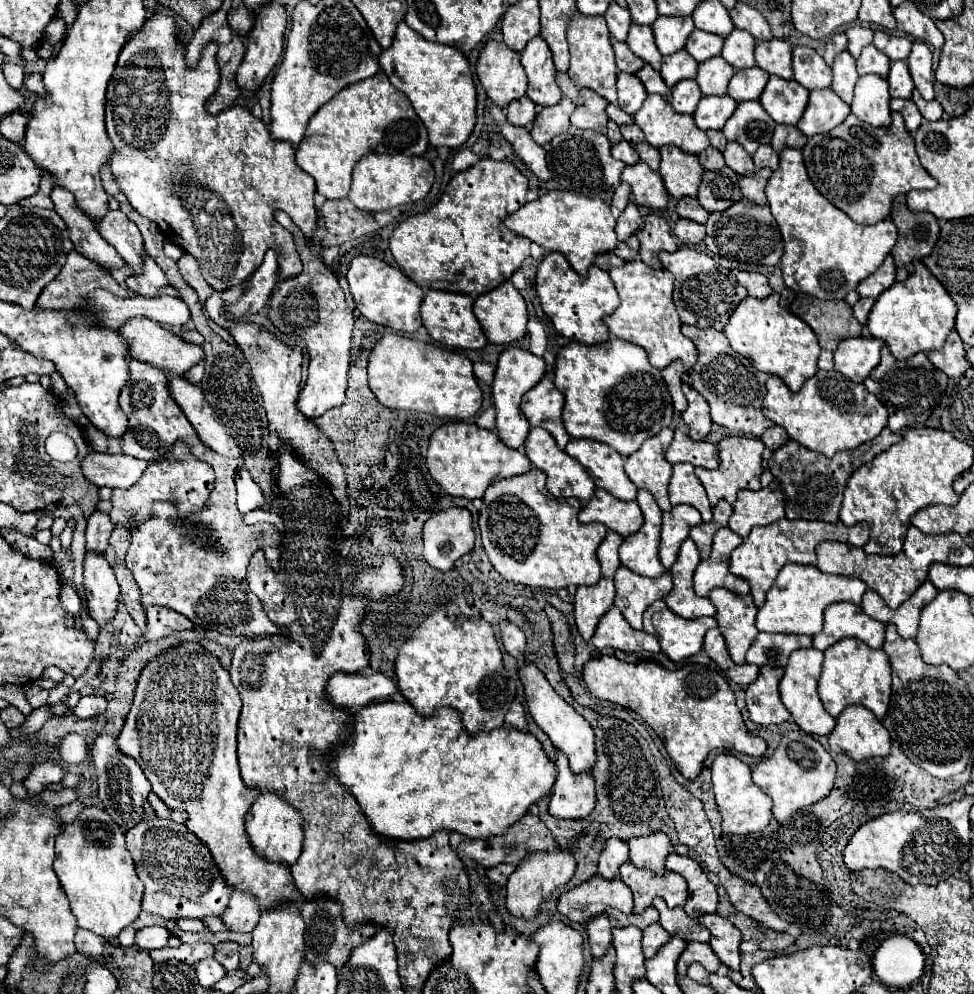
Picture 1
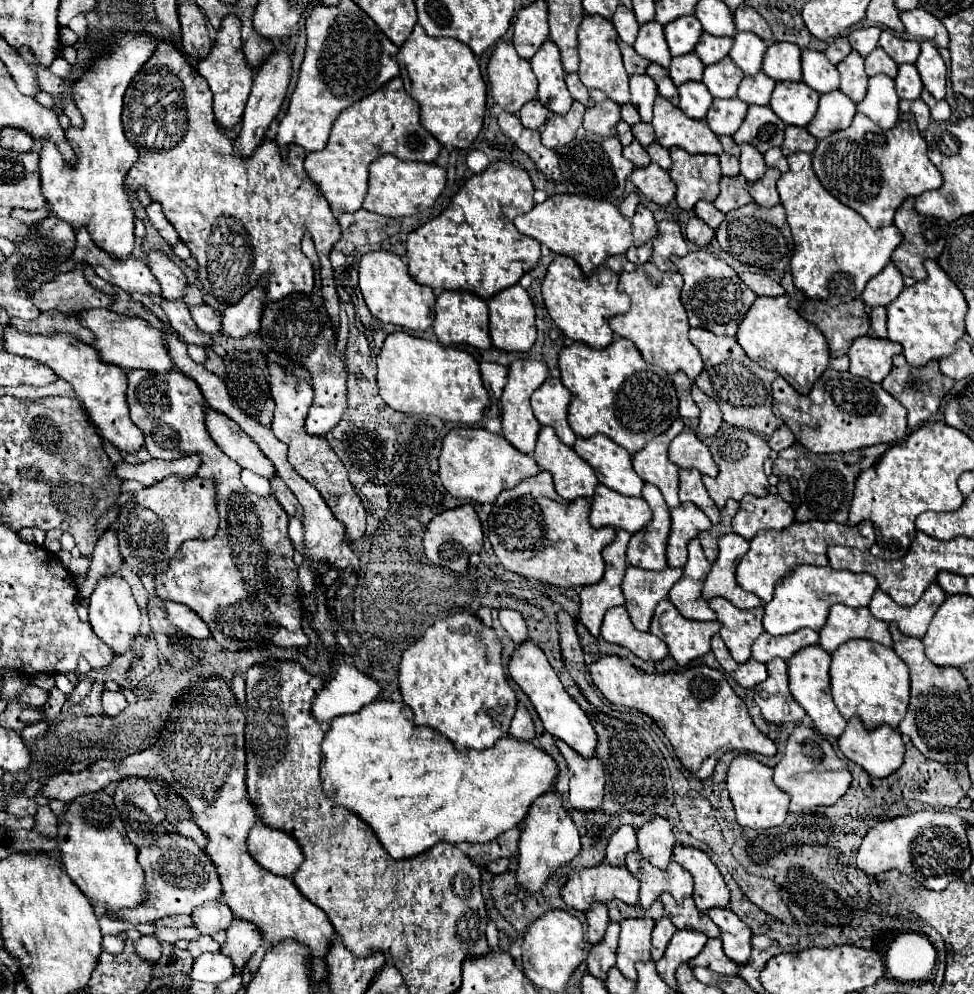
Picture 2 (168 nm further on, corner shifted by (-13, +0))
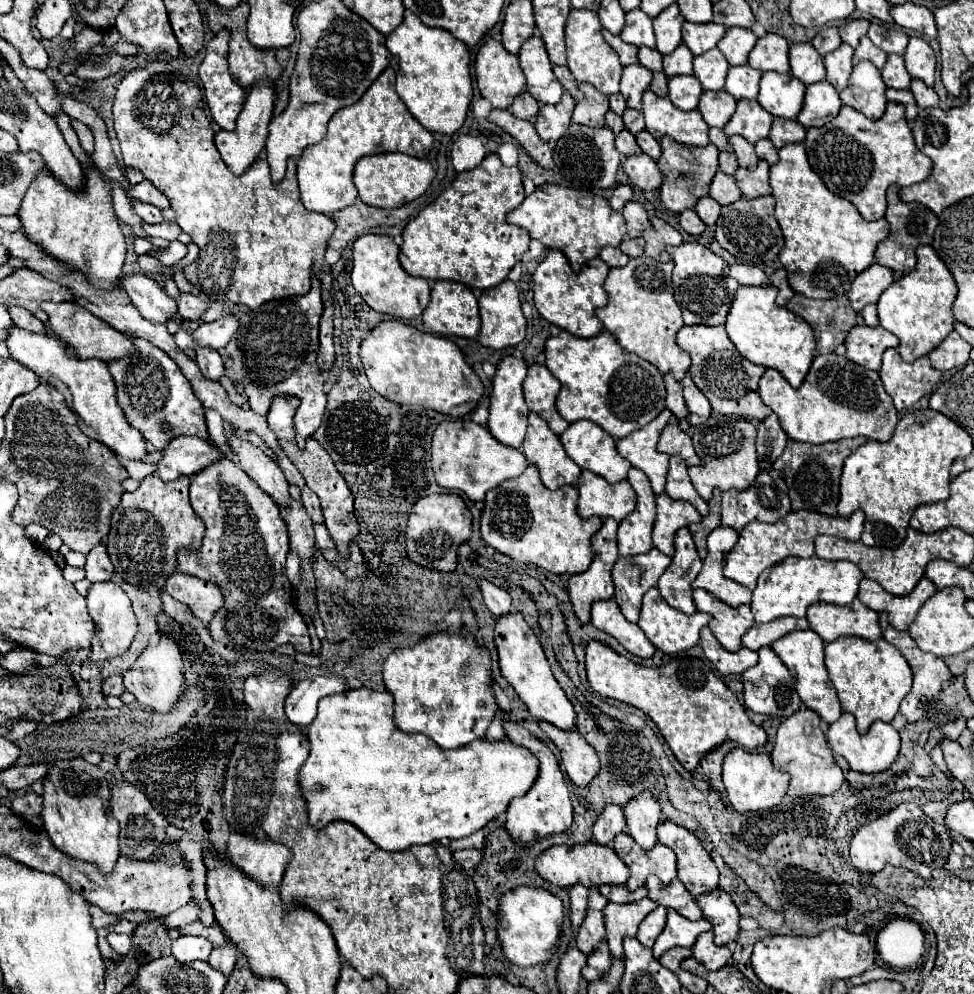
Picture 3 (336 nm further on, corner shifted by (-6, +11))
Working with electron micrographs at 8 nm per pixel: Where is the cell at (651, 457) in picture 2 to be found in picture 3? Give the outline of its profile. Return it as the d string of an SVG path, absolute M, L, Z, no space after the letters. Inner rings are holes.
M664 409L654 421L650 421L646 427L632 431L624 439L616 441L618 453L630 461L632 467L644 471L652 483L652 489L656 495L664 491L666 485L666 473L668 473L668 455L656 451L656 443L660 439L660 433L672 413Z

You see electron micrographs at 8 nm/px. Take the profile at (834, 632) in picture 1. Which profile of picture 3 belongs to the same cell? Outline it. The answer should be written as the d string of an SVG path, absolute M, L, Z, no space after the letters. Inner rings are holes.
M854 599L844 607L814 603L808 607L806 619L810 629L816 631L826 643L840 637L860 637L866 641L876 641L882 637L878 613L868 609L860 599Z

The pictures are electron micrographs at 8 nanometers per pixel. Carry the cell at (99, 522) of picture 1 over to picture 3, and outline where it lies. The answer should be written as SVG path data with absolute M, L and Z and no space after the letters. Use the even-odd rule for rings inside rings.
M98 545L98 547L94 547L94 549L88 553L84 571L86 571L86 579L88 579L90 583L110 581L110 577L112 577L112 573L114 573L114 567L112 567L112 561L110 561L110 557L108 557L104 545Z

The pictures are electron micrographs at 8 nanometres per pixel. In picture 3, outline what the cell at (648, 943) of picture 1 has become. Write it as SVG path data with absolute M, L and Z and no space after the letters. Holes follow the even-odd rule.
M658 907L652 913L646 915L646 919L640 923L636 939L644 945L644 947L652 947L658 933L664 929L666 925L666 907Z

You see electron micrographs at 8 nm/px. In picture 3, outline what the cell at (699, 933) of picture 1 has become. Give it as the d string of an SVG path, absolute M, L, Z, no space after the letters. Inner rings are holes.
M648 877L646 887L648 887L648 897L652 901L656 901L658 905L672 907L680 915L684 915L692 921L698 921L702 917L700 907L696 905L694 897L688 893L688 889L684 887L682 881L674 879L670 885L664 885L664 883L660 883L658 877Z

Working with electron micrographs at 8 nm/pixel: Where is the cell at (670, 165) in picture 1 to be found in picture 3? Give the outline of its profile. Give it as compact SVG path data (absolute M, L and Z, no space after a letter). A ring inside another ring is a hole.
M662 137L660 147L662 147L662 157L658 159L658 169L664 175L664 181L660 185L660 203L672 213L682 213L686 209L694 209L696 201L700 197L708 195L712 177L718 171L718 153L720 151L712 143L706 147L694 147L694 145L676 143L672 137Z

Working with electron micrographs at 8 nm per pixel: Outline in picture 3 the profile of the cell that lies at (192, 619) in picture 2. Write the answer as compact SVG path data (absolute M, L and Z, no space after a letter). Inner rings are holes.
M180 571L170 575L166 583L166 591L180 603L188 605L190 611L206 625L224 605L224 597L216 585Z

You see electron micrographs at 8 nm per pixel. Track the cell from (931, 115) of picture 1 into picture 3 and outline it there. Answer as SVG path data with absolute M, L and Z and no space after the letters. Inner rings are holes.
M912 79L910 83L910 91L918 103L920 109L928 109L928 107L938 107L938 95L932 87L924 85L924 81L920 79Z

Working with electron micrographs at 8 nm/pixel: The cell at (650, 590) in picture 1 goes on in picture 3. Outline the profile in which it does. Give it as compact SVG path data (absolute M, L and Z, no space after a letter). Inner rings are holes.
M650 549L648 553L634 557L618 557L612 569L612 579L620 611L630 623L638 621L644 593L656 585L668 565L670 557L658 549Z

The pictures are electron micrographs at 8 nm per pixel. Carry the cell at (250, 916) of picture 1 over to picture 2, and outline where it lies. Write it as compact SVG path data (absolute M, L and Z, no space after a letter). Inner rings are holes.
M235 918L225 932L227 944L221 948L221 952L233 960L235 972L241 972L251 954L263 944L263 934L259 928L255 928L255 924L239 918Z

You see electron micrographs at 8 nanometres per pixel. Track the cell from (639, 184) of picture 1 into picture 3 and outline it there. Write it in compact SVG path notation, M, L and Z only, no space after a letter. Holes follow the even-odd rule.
M646 153L626 157L622 169L630 177L632 185L638 189L658 189L658 185L662 183L662 175L658 171L656 161Z

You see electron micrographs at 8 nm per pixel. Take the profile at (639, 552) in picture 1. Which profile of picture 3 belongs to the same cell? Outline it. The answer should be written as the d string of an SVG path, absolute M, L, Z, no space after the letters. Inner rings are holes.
M640 469L628 471L628 481L636 491L636 509L618 525L618 553L640 555L652 549L652 525L656 517L656 501L648 477Z

